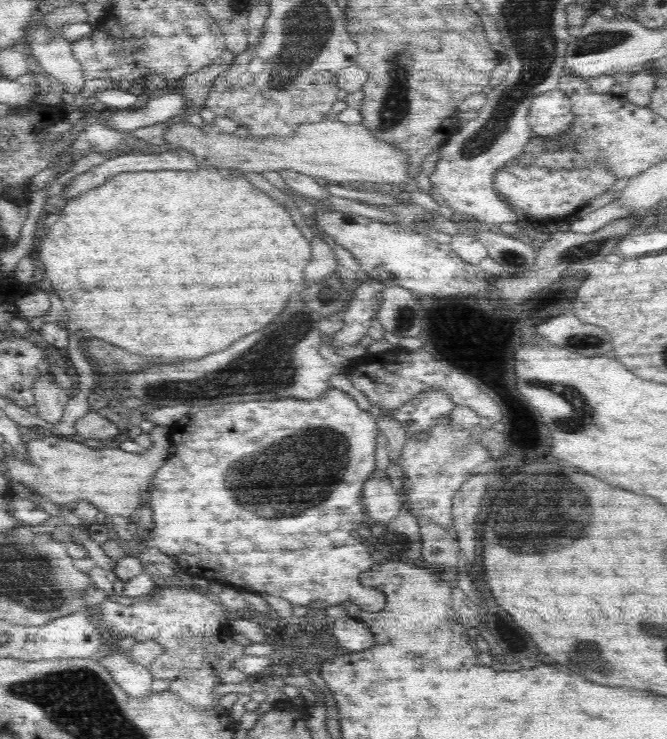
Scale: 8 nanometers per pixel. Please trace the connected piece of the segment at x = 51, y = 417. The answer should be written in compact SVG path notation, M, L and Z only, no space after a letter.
M54 375L40 376L33 386L33 394L37 415L50 424L58 424L71 396L54 381Z

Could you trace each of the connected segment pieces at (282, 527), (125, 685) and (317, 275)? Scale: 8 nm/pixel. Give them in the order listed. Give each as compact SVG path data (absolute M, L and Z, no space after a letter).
M333 387L328 388L328 391L319 399L312 400L286 397L269 401L253 400L237 403L214 403L210 406L193 406L190 408L189 414L183 419L182 424L172 424L165 430L170 436L170 444L176 447L177 453L170 457L170 460L166 460L168 464L160 472L156 472L154 480L150 480L154 484L154 486L150 484L150 490L152 490L150 492L150 502L152 502L150 506L151 508L154 506L153 522L156 522L156 526L150 534L148 544L171 556L172 560L181 568L185 568L185 572L191 576L214 580L224 586L231 586L239 592L278 596L295 606L324 603L331 607L343 605L344 602L350 601L362 611L378 612L384 608L384 596L374 589L362 586L359 579L360 574L369 570L375 563L370 559L366 546L356 544L356 540L350 536L350 532L354 528L358 528L358 522L362 523L362 520L368 518L367 511L360 505L360 502L366 480L375 470L376 458L374 456L376 456L378 430L376 419L370 411L360 409L358 402L350 394Z
M120 651L108 653L104 658L104 667L109 671L113 681L130 696L130 698L144 698L150 694L153 676L148 667L142 667L134 661L128 661L128 653Z
M316 236L313 238L314 244L312 244L312 260L308 262L308 268L306 268L306 284L305 288L310 288L313 284L316 284L325 278L328 278L331 273L336 271L336 259L335 253L328 243L321 240Z

